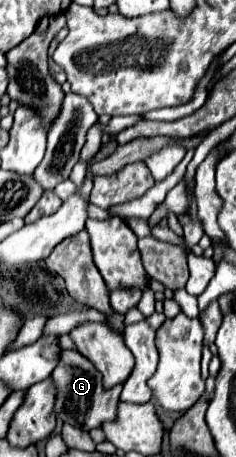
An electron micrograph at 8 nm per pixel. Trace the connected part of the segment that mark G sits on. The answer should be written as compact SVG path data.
M62 351L60 363L52 371L52 379L54 379L54 385L58 389L54 411L58 413L58 417L64 423L70 423L70 425L80 427L84 431L90 431L94 427L102 427L106 421L114 421L116 419L122 385L116 385L114 389L106 391L102 387L102 375L78 351Z

